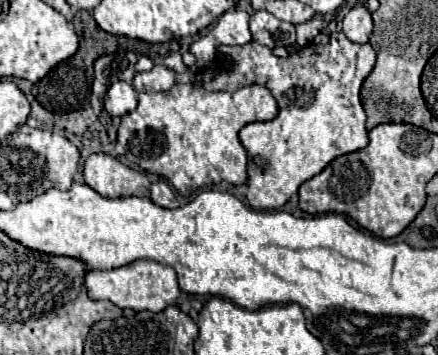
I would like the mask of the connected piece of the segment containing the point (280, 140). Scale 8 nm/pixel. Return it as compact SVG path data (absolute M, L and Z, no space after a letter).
M342 31L332 33L332 35L330 35L330 43L326 43L326 45L314 45L314 43L310 43L310 45L300 47L294 55L288 55L288 57L284 57L284 59L274 57L268 47L262 47L262 45L256 43L256 41L250 41L250 43L246 43L246 45L242 45L242 47L238 47L238 45L236 45L236 47L218 47L218 51L216 51L216 77L214 77L210 83L202 83L206 89L210 89L210 91L232 91L232 89L246 87L246 85L266 85L266 87L270 89L270 93L274 95L276 103L278 103L278 115L276 115L272 121L250 123L250 125L242 127L242 131L240 131L240 141L242 141L244 149L248 151L248 193L246 193L246 199L248 199L248 203L250 203L252 209L256 209L256 211L270 211L270 209L282 207L282 205L290 199L290 195L294 195L294 193L298 191L298 187L300 187L304 181L308 181L308 179L312 179L314 175L318 175L332 159L336 159L336 157L340 157L340 155L346 155L346 153L352 153L352 151L358 151L358 149L364 149L364 147L368 145L366 113L364 113L362 103L360 103L360 87L362 87L362 81L364 81L364 79L368 77L368 73L372 71L374 63L376 63L376 53L374 53L372 45L370 45L370 43L366 43L366 45L356 45L356 43L348 41L348 37L346 37Z

